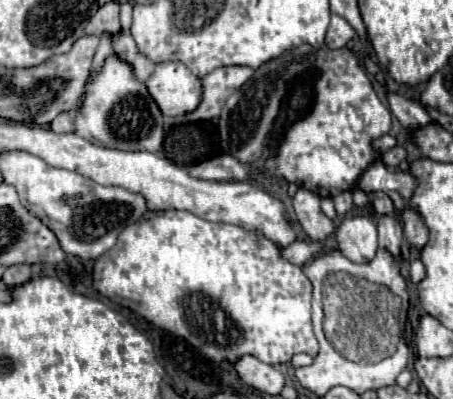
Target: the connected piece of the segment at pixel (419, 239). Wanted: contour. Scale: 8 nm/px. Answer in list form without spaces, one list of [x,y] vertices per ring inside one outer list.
[[[407,209],[403,215],[403,233],[405,233],[405,239],[415,247],[415,249],[423,249],[427,239],[429,239],[429,231],[425,227],[425,223],[421,221],[421,217],[413,211],[413,209]]]

